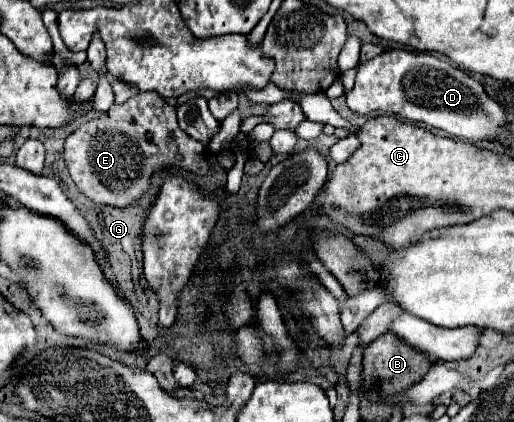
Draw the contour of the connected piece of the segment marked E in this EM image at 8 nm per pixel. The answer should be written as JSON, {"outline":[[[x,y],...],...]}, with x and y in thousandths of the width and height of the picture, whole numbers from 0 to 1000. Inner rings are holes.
{"outline":[[[302,213],[270,218],[243,246],[220,246],[200,275],[158,294],[134,318],[123,374],[150,445],[173,474],[212,488],[247,488],[278,464],[290,441],[290,417],[313,393],[337,389],[383,412],[407,403],[399,384],[399,346],[348,303],[340,256]]]}

